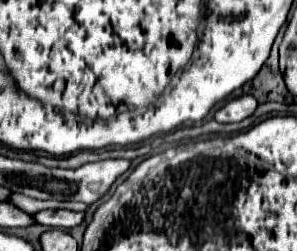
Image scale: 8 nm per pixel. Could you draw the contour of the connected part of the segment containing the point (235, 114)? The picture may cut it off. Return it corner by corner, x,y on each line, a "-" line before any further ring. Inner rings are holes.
242,95
236,99
230,99
224,107
220,107
214,115
218,123
238,123
254,113
258,101
252,95

